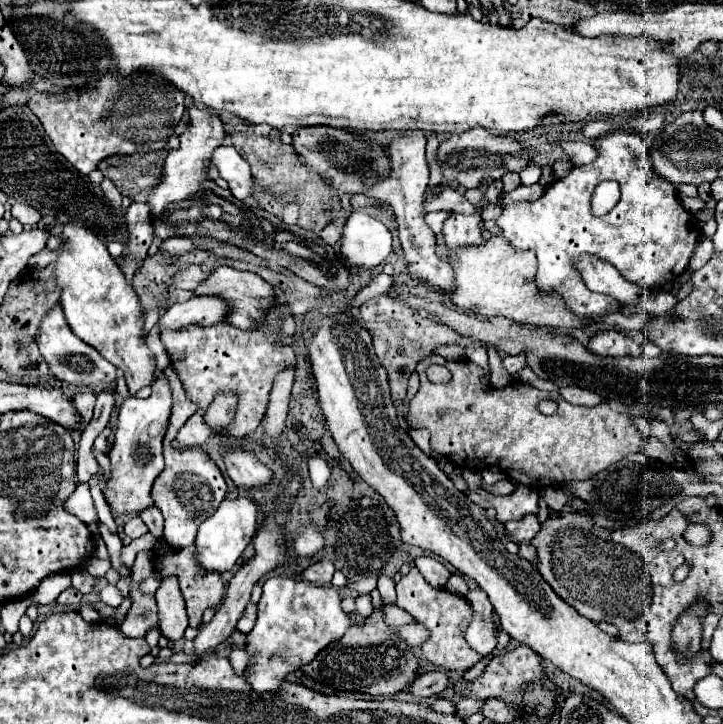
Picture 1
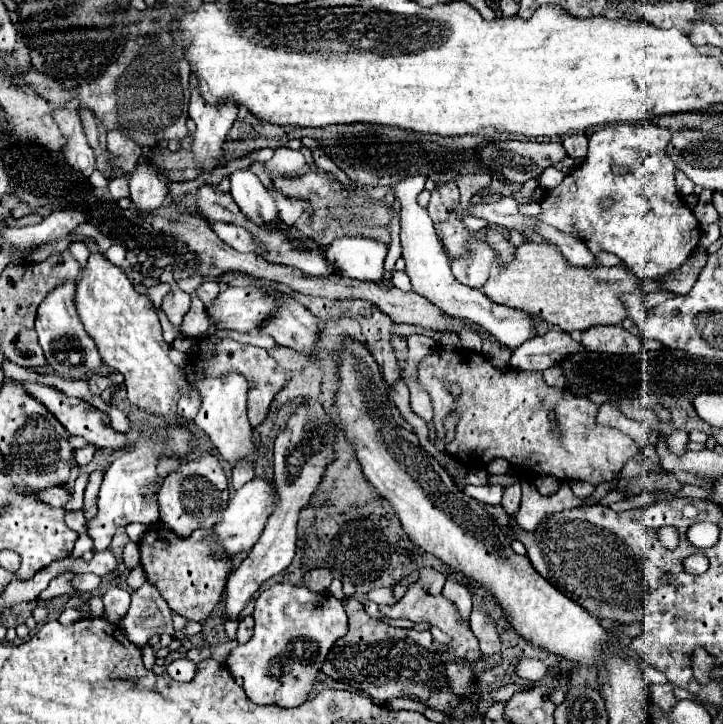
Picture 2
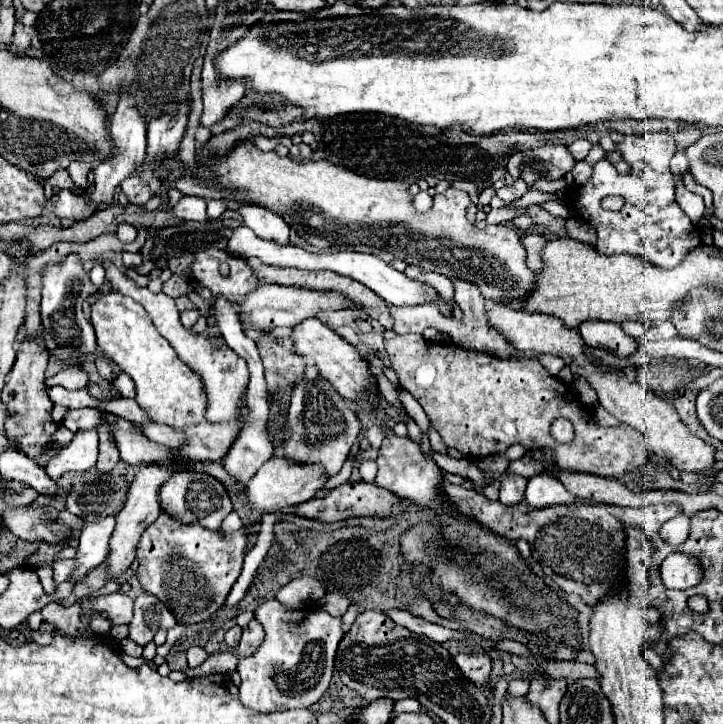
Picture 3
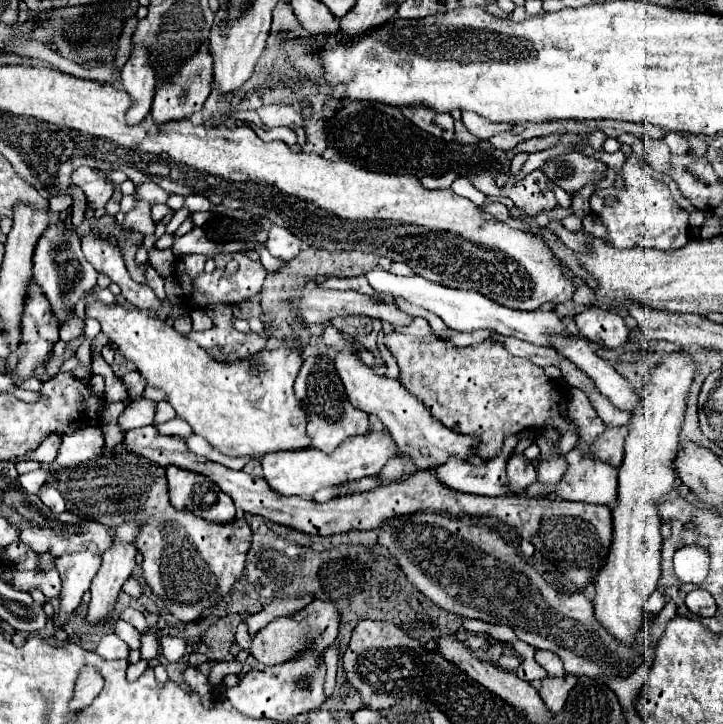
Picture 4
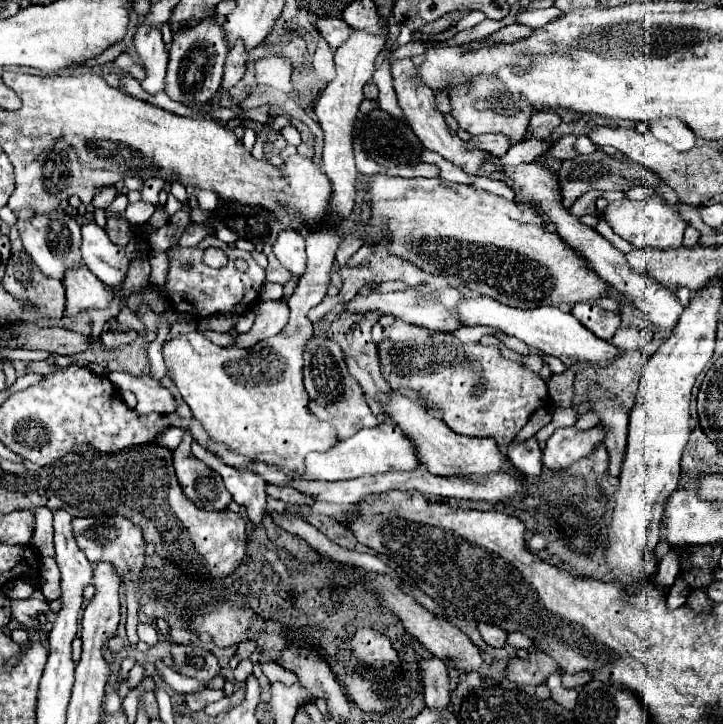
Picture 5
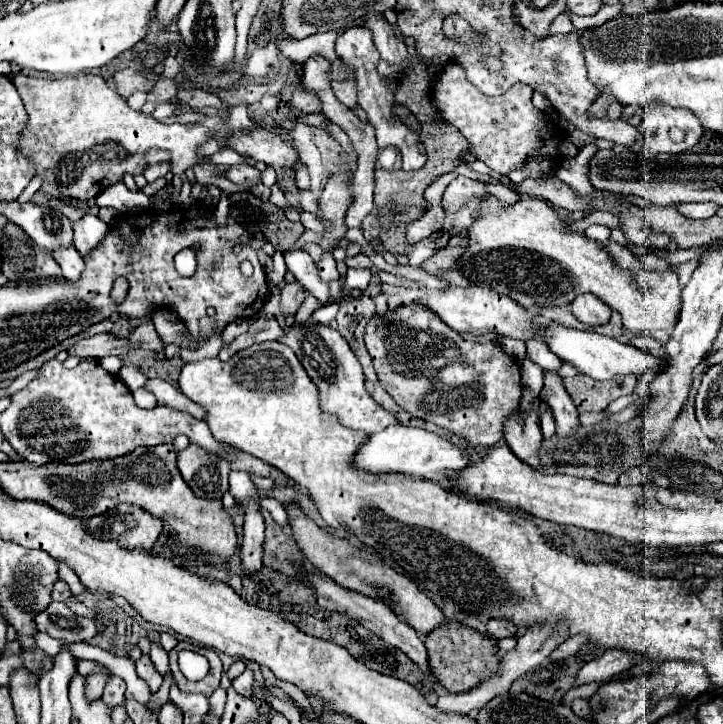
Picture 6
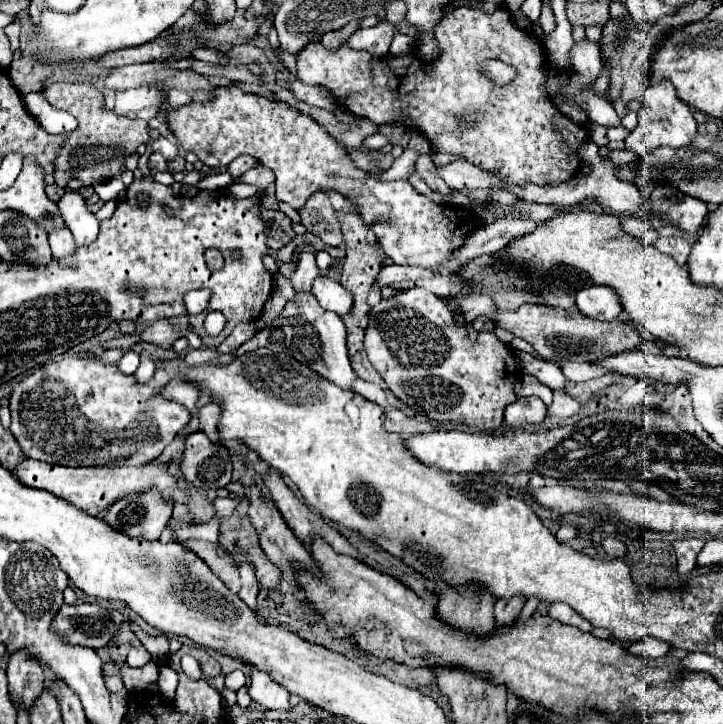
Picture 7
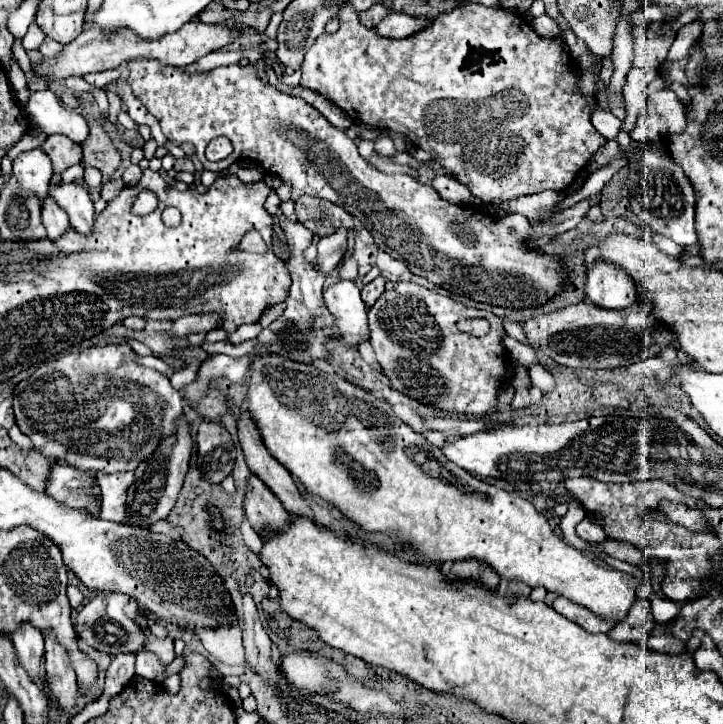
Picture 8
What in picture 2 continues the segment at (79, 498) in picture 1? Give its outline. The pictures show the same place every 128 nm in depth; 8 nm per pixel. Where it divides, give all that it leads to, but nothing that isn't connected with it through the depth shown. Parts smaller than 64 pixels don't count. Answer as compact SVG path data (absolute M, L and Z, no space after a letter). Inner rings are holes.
M60 486L46 488L46 490L40 490L40 492L34 492L34 490L22 490L22 494L36 496L40 502L46 502L46 504L56 506L56 508L62 508L62 506L70 500L70 494L68 494L64 488L60 488Z

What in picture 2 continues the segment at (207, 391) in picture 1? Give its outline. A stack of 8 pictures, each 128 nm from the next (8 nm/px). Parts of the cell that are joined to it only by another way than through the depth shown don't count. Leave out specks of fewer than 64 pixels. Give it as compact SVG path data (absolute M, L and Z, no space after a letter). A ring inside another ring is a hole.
M176 284L172 286L172 290L162 300L162 310L164 310L164 314L168 316L168 320L176 328L180 328L180 322L182 322L184 315L189 311L190 306L190 294L180 290ZM196 340L196 356L192 356L196 362L200 362L202 366L206 366L206 374L208 376L218 376L224 372L242 372L246 376L246 380L250 382L250 392L248 392L248 418L252 426L262 424L262 420L268 414L270 402L274 398L274 394L278 390L282 390L284 380L288 378L288 372L284 372L274 358L270 358L270 354L266 350L258 350L254 346L246 346L246 344L238 344L236 340L220 340L216 344L212 344L212 340Z

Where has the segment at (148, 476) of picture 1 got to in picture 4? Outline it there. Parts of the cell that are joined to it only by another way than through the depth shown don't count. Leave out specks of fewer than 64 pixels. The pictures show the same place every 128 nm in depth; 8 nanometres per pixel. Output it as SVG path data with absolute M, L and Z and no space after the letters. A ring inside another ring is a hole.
M90 551L64 554L56 558L56 570L60 572L62 590L60 590L60 610L54 614L52 622L56 630L62 630L68 616L76 612L82 602L84 592L88 592L92 576L101 566L101 556L94 556Z

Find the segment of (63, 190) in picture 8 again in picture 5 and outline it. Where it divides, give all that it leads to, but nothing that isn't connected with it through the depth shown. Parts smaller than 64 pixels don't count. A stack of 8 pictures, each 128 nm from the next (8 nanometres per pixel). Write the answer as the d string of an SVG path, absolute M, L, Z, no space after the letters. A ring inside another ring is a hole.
M96 222L82 226L82 262L108 286L118 286L128 270L130 260L144 256L148 250L146 242L132 240L126 246L126 252L110 242L104 228Z

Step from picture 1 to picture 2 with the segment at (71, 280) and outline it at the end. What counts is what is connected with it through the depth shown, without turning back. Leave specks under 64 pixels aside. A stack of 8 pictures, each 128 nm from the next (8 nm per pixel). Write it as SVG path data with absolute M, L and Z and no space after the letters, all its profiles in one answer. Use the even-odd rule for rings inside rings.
M90 254L88 264L80 274L76 288L76 308L86 332L90 332L90 336L96 340L104 364L126 378L124 384L128 390L128 400L140 410L166 418L166 450L158 458L160 486L164 478L178 470L184 458L196 450L200 436L194 430L182 430L184 420L176 414L178 398L190 392L190 384L184 378L184 370L168 356L170 346L162 338L158 314L152 310L150 298L134 290L124 270L110 264L102 254Z

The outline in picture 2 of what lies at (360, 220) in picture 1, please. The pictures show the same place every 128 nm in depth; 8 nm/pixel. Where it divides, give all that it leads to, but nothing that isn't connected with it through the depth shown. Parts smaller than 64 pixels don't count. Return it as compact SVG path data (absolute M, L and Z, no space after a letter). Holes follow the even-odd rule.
M338 238L326 248L324 256L330 264L330 270L340 276L378 282L386 288L394 286L392 280L384 276L386 246L382 242L368 238Z

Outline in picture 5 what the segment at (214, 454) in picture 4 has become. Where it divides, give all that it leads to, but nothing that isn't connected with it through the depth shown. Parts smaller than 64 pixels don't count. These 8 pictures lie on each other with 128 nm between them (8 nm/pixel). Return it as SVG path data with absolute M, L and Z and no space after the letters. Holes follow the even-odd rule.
M382 422L376 428L360 430L348 440L338 442L330 452L312 452L306 458L306 474L296 478L306 480L348 480L348 478L360 478L364 474L384 474L384 472L406 472L416 470L420 466L420 460L416 456L416 448L410 442L410 438L404 436L404 432L394 422Z

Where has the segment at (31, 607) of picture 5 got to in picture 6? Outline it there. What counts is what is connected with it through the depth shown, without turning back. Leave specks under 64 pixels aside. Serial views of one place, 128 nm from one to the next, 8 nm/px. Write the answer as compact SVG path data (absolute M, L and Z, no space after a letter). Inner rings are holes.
M52 602L44 612L38 614L36 624L40 632L68 642L88 642L98 636L98 622L76 616L64 602Z

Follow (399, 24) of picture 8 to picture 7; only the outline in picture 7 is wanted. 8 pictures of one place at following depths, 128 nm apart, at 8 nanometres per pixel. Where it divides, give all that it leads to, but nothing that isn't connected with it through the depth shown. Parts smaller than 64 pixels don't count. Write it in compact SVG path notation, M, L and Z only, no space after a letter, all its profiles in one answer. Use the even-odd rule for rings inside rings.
M382 20L382 22L378 22L372 28L360 28L360 30L356 30L348 38L348 44L354 50L368 50L376 58L382 58L384 54L388 54L392 38L394 38L396 32L398 30L396 30L394 24L390 24L388 20Z

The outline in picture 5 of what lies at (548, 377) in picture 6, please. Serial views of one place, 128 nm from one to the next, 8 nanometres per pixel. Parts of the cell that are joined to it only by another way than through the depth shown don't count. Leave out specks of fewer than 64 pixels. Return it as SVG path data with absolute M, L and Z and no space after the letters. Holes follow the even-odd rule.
M602 424L590 430L578 430L576 426L558 428L546 440L544 466L550 470L576 466L578 460L592 454L594 448L604 442L604 438L606 438L606 430Z

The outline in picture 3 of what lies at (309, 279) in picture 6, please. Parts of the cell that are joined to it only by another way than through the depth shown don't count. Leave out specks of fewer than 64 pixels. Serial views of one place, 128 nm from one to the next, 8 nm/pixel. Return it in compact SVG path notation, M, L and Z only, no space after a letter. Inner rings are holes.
M242 204L238 212L240 212L244 224L250 230L254 230L260 238L272 240L276 244L288 244L290 228L282 218L274 216L274 212L268 212L266 208L254 206L254 204Z

